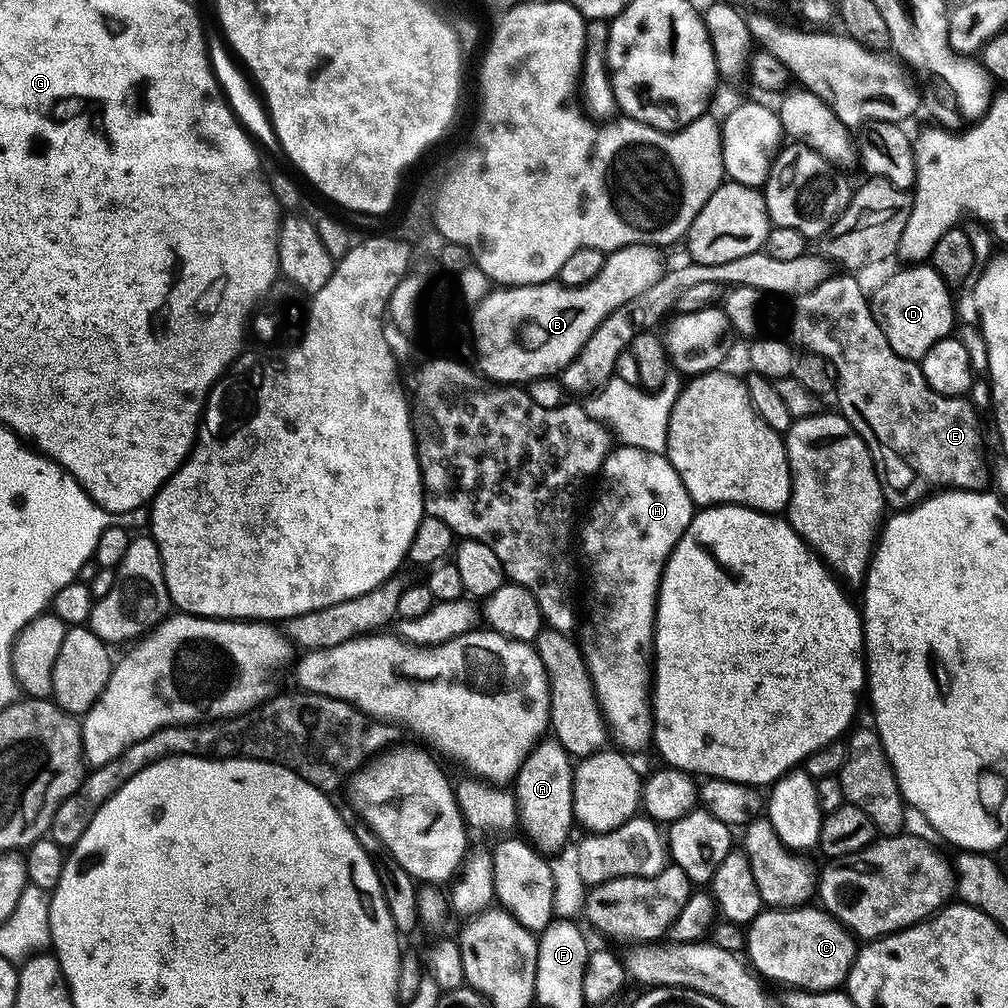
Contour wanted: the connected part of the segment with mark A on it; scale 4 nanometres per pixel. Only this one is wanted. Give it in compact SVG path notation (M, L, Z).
M554 738L541 739L522 762L514 777L518 820L528 831L527 837L544 854L556 852L568 840L568 831L574 825L572 815L572 777L574 760Z

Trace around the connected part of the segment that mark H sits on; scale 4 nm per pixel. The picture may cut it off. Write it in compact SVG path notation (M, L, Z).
M625 446L615 447L604 460L602 477L604 485L592 504L592 513L584 524L584 552L588 555L588 568L592 571L592 641L586 644L586 659L588 661L588 672L592 675L592 684L596 687L596 697L600 702L600 708L604 711L604 717L611 725L610 732L617 740L621 749L629 753L636 752L653 743L654 725L652 723L652 701L650 689L654 675L654 653L652 651L652 638L656 634L656 596L660 592L660 578L664 575L664 564L670 558L674 546L686 534L686 526L690 526L694 515L694 505L686 486L682 486L682 478L678 478L678 470L668 461L667 455L651 453L650 450L631 448Z

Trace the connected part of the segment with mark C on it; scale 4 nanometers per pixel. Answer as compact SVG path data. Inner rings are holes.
M812 907L768 908L760 911L752 919L751 924L747 925L746 956L751 967L765 981L777 980L780 984L789 984L787 986L789 989L806 992L831 992L847 981L849 970L852 969L858 951L855 937L844 925L833 919L830 913L824 911L823 907Z

